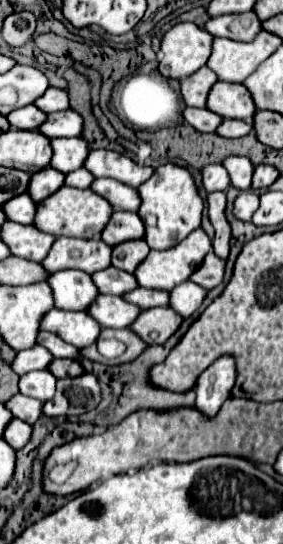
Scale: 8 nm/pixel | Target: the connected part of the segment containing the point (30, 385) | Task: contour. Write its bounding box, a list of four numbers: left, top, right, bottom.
[20,370,56,402]

